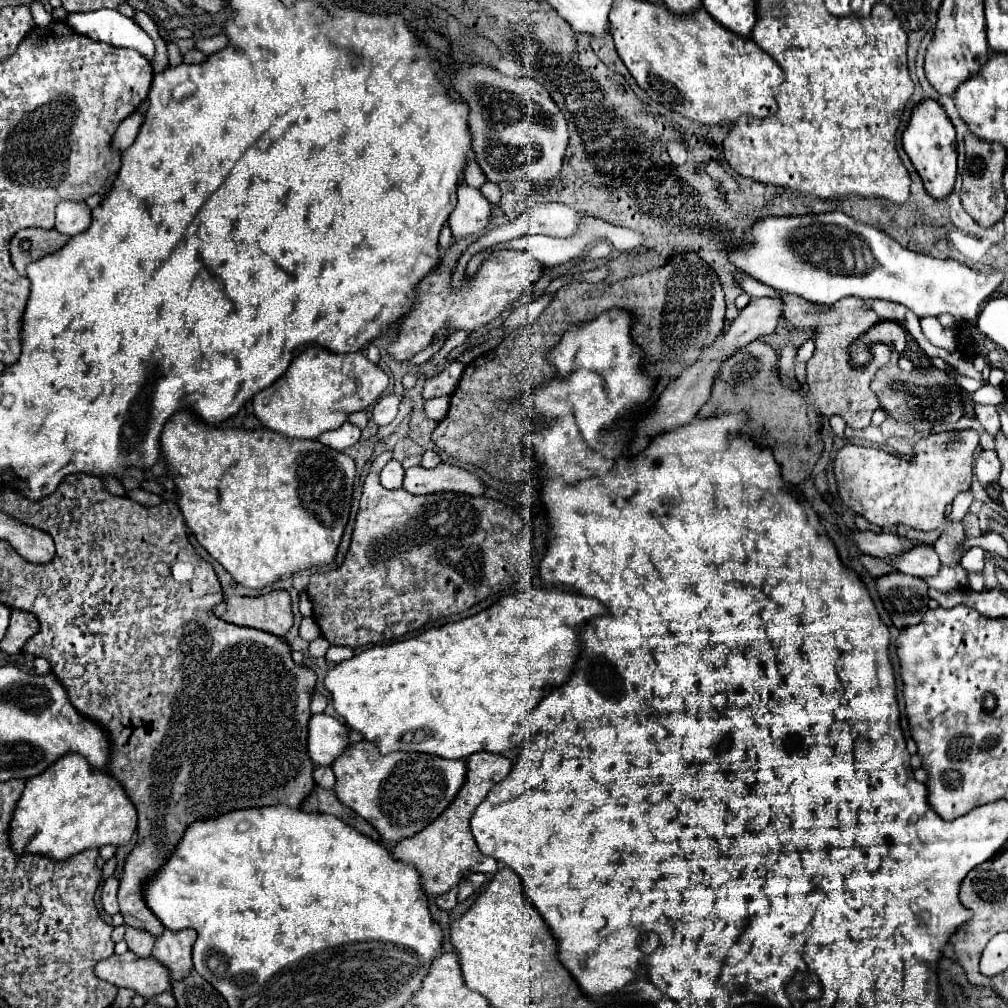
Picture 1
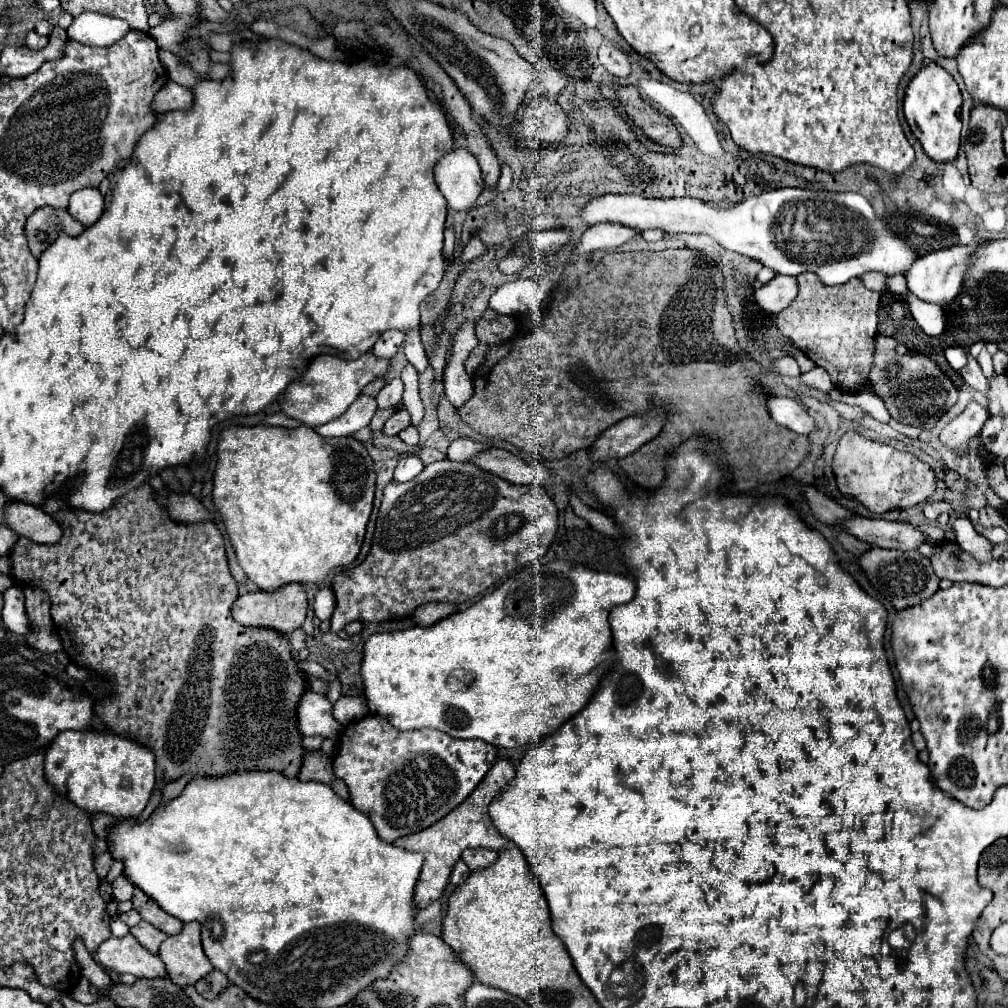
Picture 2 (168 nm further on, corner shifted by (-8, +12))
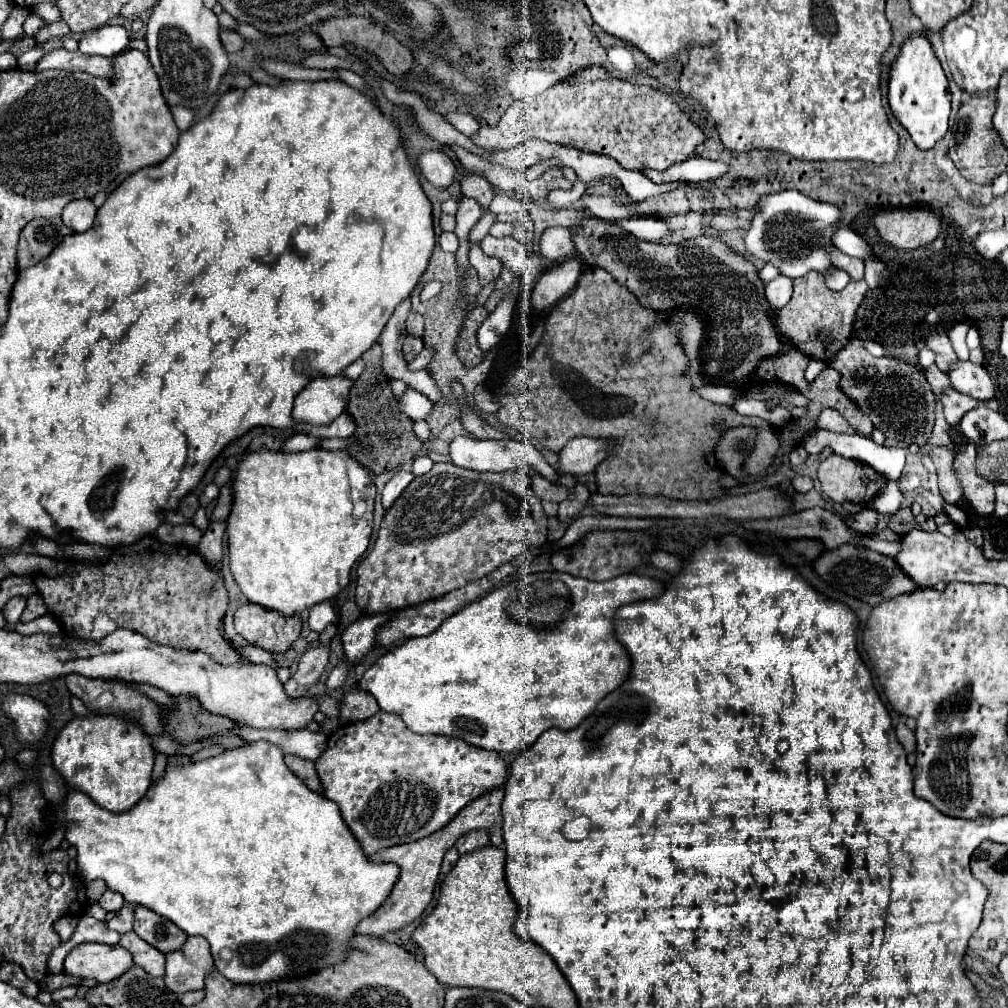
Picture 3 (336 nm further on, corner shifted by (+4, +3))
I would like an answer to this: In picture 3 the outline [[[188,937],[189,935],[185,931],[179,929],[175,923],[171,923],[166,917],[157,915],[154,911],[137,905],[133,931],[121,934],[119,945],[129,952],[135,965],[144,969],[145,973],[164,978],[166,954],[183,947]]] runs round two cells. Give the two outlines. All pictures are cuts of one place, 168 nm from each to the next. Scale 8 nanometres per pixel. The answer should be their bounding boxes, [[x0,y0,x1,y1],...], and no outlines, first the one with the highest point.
[[133,905,189,954],[119,930,166,978]]

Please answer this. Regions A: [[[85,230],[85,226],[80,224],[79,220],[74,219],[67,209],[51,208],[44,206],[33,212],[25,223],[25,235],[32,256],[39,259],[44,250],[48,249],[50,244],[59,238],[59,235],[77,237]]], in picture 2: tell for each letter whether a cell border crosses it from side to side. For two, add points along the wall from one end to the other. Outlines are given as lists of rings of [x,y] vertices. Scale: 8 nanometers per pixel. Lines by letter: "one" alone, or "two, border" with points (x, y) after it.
A: one

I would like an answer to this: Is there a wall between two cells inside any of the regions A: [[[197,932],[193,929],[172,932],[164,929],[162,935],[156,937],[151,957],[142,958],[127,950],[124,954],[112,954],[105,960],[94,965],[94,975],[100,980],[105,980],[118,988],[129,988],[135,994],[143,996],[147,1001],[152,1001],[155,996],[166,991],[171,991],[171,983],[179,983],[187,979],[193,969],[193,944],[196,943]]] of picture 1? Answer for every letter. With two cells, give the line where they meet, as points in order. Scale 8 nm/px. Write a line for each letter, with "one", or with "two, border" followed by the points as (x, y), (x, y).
A: two, border (150, 957), (155, 958), (164, 967), (171, 982)

